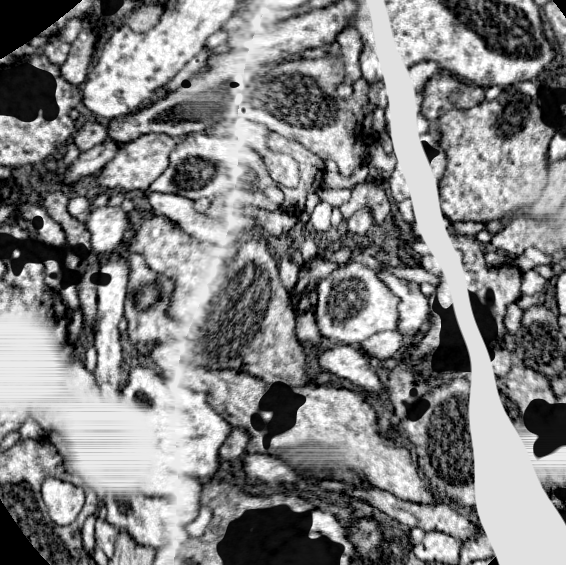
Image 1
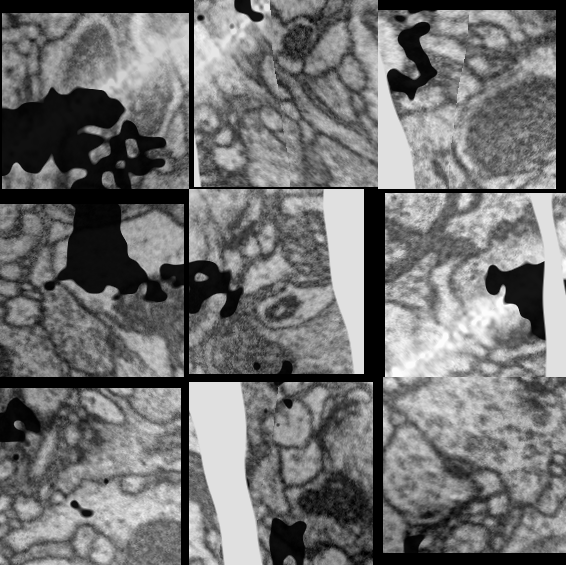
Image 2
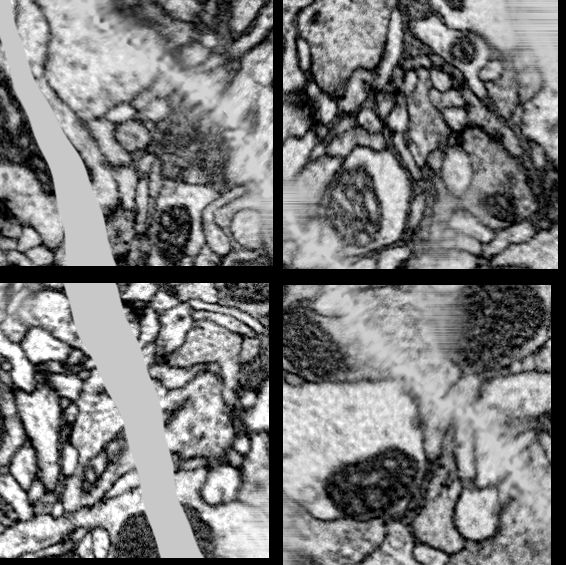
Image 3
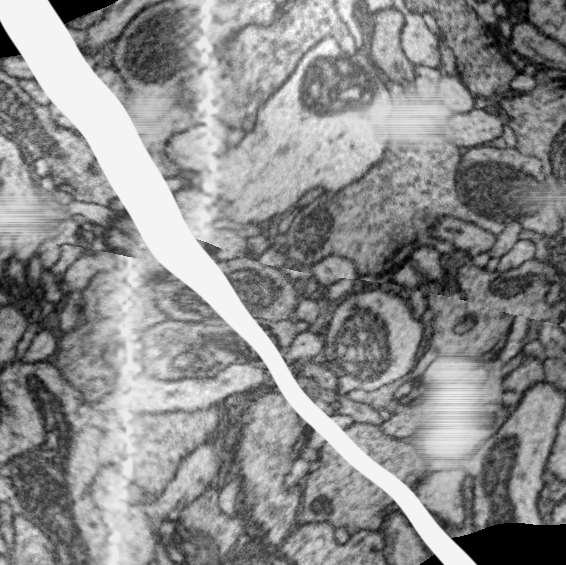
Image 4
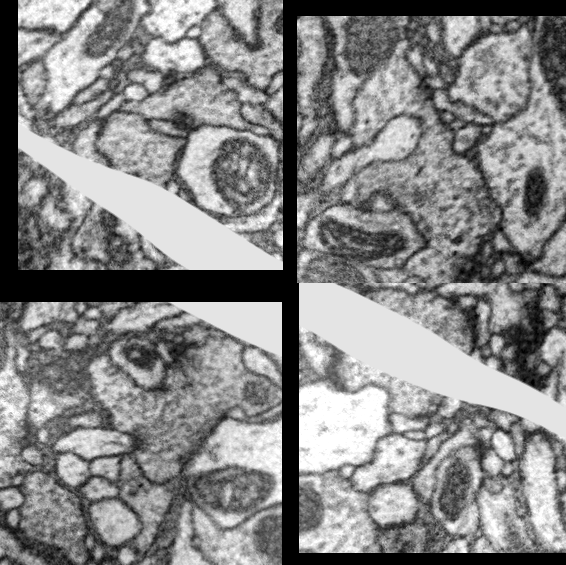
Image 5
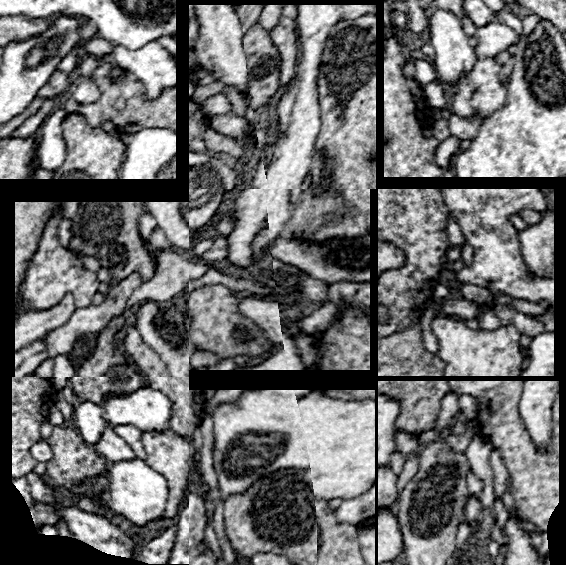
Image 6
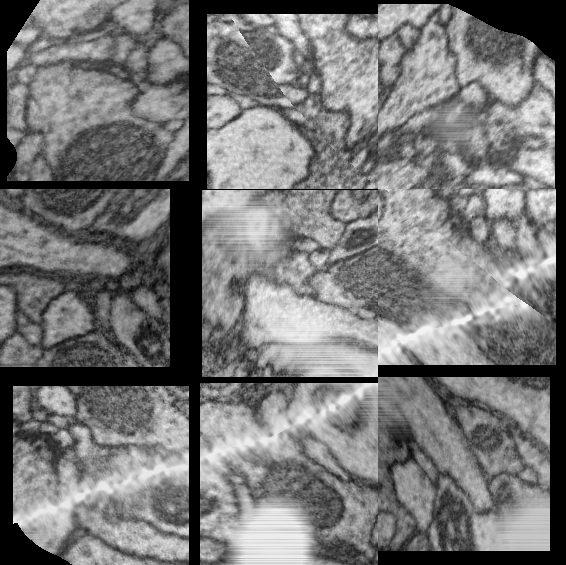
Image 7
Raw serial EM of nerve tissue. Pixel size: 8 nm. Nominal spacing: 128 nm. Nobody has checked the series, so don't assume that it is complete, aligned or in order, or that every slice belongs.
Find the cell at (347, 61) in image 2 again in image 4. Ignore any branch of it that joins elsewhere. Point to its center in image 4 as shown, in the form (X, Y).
(556, 371)

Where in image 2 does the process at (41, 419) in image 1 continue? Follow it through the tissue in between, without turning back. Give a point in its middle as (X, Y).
(80, 338)

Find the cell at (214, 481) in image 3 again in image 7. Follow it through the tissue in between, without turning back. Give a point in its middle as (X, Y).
(167, 67)

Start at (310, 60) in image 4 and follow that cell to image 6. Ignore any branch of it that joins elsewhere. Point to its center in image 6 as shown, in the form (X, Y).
(336, 449)

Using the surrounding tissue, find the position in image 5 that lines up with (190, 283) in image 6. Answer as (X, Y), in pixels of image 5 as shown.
(205, 346)

